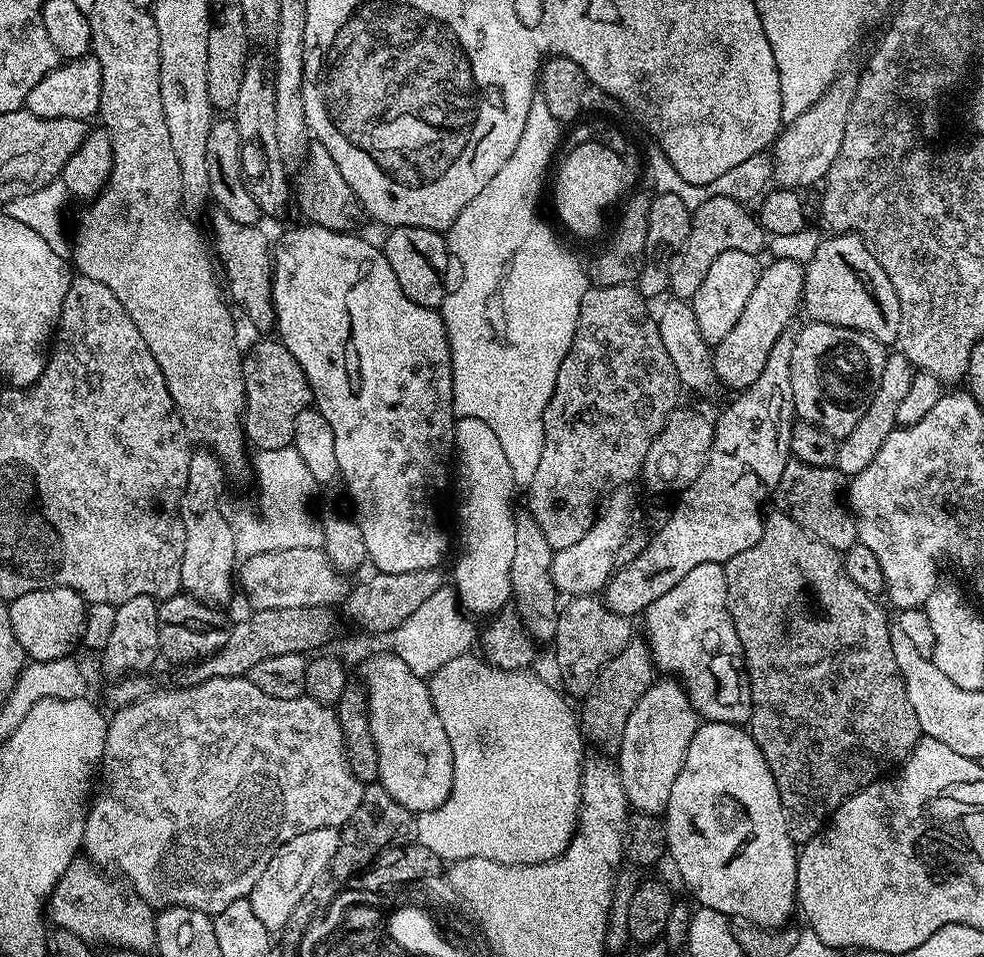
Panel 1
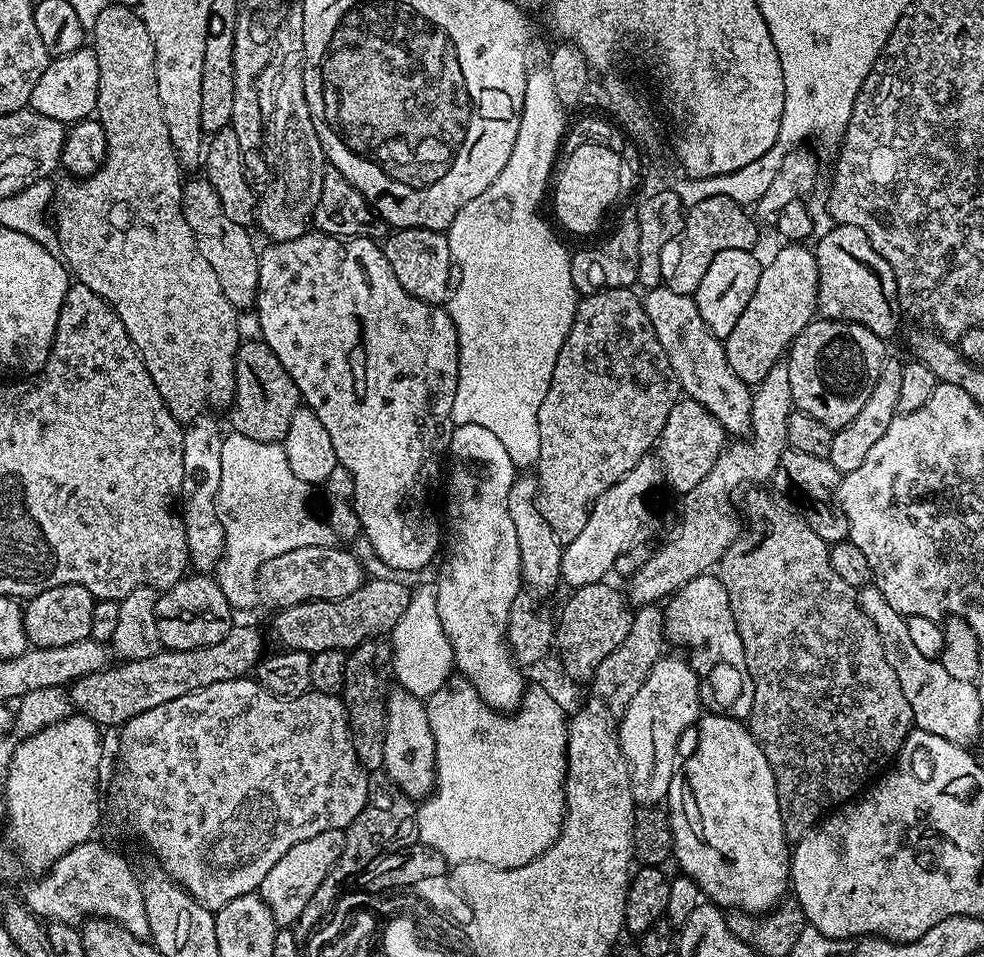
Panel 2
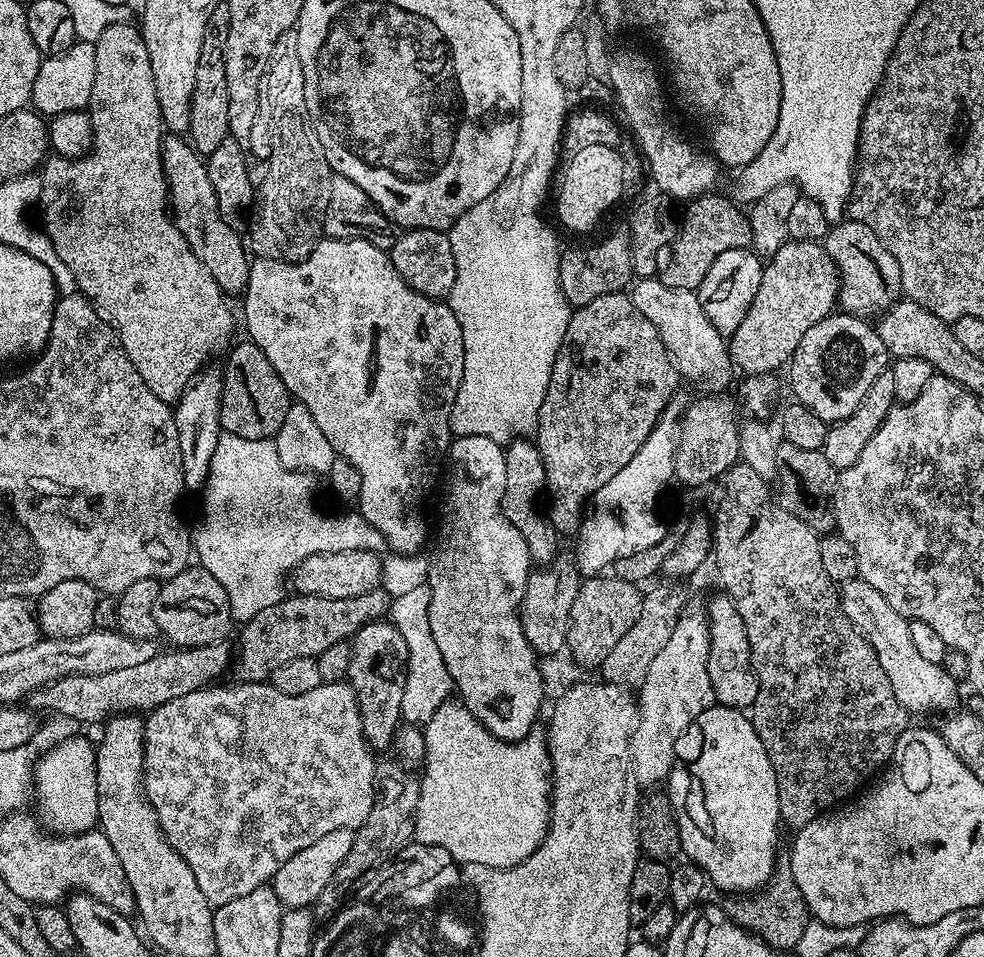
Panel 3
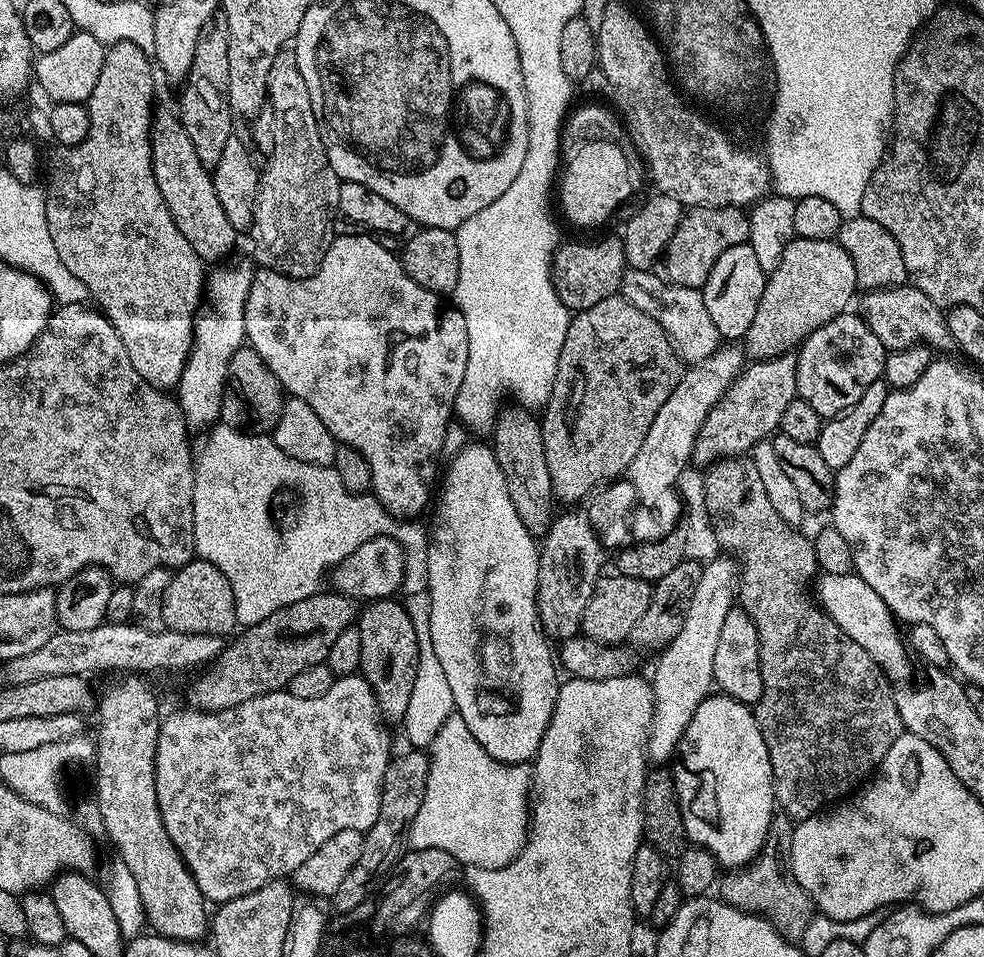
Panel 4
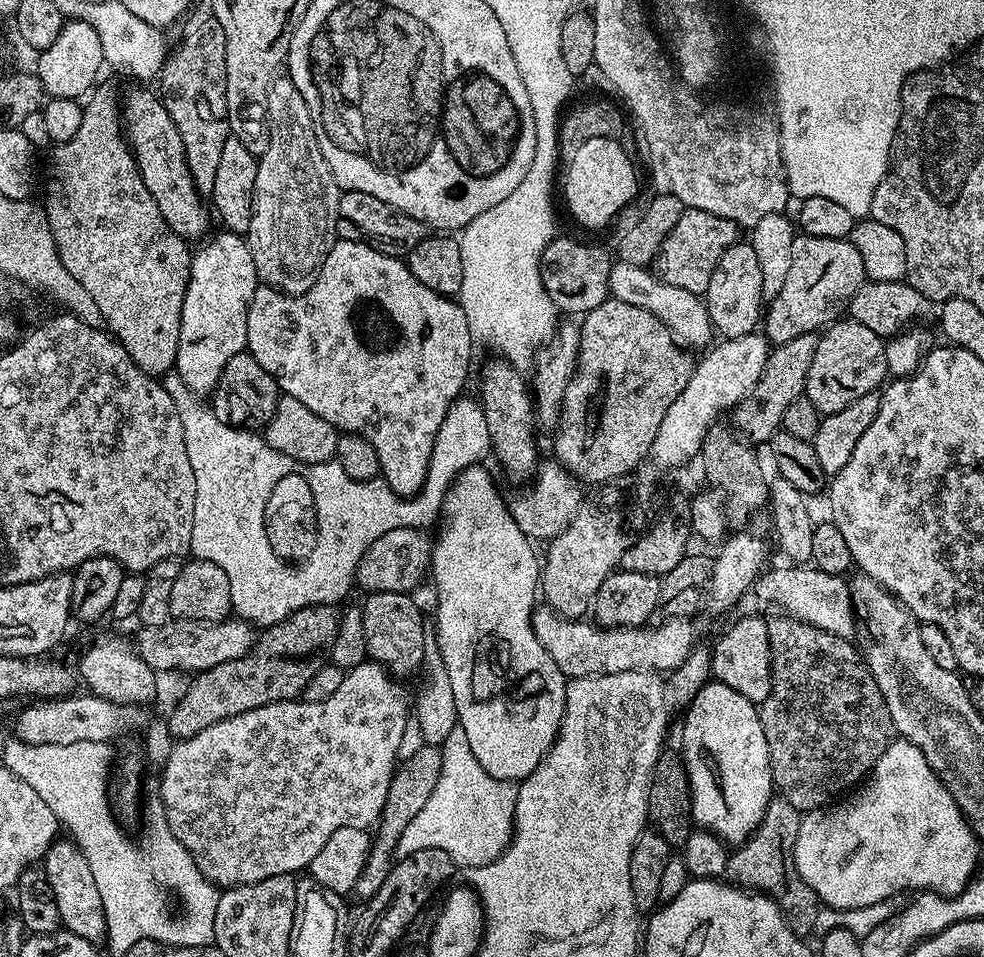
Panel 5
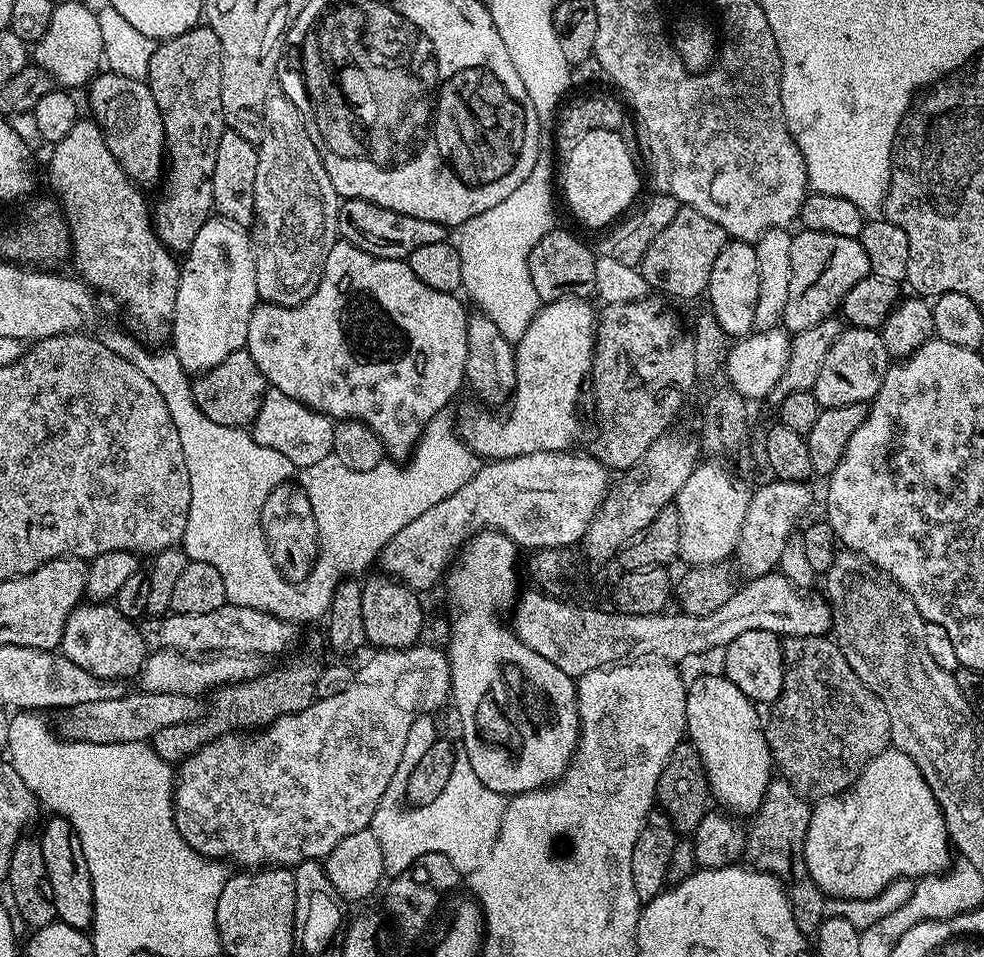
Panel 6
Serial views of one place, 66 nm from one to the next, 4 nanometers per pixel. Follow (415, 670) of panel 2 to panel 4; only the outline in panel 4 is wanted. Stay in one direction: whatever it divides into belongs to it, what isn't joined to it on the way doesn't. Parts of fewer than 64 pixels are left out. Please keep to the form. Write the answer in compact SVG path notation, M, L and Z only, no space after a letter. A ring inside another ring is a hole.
M426 592L407 595L405 608L418 634L418 667L414 678L414 687L410 694L410 701L406 706L406 714L402 721L402 729L413 749L424 750L435 741L438 730L446 724L455 711L453 695L450 691L450 682L446 682L446 674L439 665L438 656L434 652L433 643L428 636L429 630L429 598Z

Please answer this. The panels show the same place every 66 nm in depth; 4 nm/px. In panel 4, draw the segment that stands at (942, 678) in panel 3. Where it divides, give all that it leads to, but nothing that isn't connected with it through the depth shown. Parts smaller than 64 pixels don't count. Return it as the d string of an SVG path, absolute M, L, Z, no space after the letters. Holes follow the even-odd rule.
M852 572L823 574L815 581L814 596L825 614L847 636L854 638L854 642L858 642L858 646L862 646L862 650L866 650L866 654L870 654L870 658L874 658L874 662L889 681L909 681L906 679L912 674L913 657L910 655L910 648L905 637L903 635L900 637L901 625L886 606L886 602L882 602L882 598L878 598L878 594L874 594L871 586L866 586L866 582L861 576Z

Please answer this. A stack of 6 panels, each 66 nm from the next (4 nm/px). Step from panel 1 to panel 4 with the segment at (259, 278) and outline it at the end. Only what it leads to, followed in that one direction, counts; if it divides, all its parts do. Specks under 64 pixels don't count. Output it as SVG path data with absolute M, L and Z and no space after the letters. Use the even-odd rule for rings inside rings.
M175 111L155 113L152 122L152 169L158 190L170 210L170 218L174 218L174 226L182 238L194 246L201 260L220 262L231 257L228 255L238 239L237 230L226 222L218 194L214 194L211 171L205 168L198 154L194 154L194 142L190 142L190 134L186 134L180 125L179 115Z

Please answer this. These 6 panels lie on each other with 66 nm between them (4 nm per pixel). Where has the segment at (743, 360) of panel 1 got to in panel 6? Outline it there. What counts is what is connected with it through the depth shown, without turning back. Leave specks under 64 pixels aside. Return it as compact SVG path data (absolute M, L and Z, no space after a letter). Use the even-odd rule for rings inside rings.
M800 230L792 237L790 246L790 294L786 298L786 308L782 324L789 333L810 330L810 326L818 326L818 322L831 320L843 305L846 294L850 294L850 286L862 282L862 278L870 275L872 267L866 250L862 250L857 238L842 238L842 234L822 234Z

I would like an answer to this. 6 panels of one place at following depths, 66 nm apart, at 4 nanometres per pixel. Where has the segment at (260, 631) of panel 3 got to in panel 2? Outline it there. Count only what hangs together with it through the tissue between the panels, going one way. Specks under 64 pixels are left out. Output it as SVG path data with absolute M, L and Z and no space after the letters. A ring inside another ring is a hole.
M368 578L358 586L358 590L354 590L354 594L346 594L346 598L307 600L298 606L279 609L272 620L272 632L280 639L279 647L293 652L310 653L335 648L351 650L362 642L391 633L412 598L410 588L402 580Z

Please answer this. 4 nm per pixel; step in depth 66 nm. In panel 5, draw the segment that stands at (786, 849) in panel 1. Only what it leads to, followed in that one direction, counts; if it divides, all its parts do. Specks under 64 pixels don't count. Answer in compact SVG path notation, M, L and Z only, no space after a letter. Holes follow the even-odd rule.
M713 679L701 686L692 700L687 701L686 708L688 713L684 716L684 729L680 732L678 748L682 753L692 795L692 823L697 829L711 832L725 845L739 846L760 825L768 804L774 798L770 750L760 721L759 707L742 698L738 690L730 690L730 686Z

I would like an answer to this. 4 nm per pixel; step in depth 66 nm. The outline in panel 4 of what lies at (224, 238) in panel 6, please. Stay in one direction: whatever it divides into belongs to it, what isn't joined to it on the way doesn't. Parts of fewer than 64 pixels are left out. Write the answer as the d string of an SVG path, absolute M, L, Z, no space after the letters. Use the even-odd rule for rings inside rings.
M232 262L221 263L213 267L216 268L213 272L211 269L207 273L207 307L196 317L192 349L186 358L182 378L174 389L175 399L180 405L180 413L184 415L184 423L192 430L204 427L207 429L220 420L220 407L224 397L224 383L230 370L230 358L234 358L236 351L246 344L244 307L246 298L250 294L254 268L251 263L248 263L249 265L228 263Z

